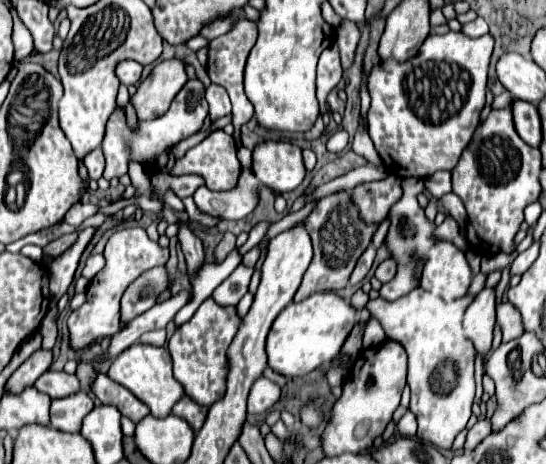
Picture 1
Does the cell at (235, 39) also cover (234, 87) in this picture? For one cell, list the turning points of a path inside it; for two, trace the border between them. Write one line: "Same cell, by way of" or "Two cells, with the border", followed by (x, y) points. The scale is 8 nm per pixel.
Same cell, by way of (233, 63)

